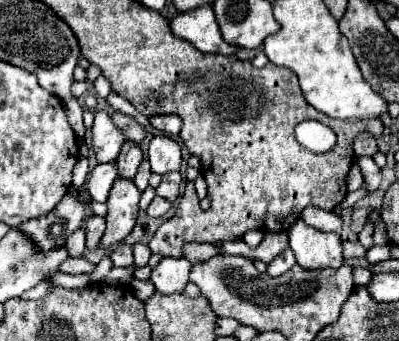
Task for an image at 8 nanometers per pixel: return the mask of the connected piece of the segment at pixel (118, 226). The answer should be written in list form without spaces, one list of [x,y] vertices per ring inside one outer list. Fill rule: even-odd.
[[[116,178],[110,196],[108,196],[108,214],[106,214],[106,232],[100,240],[100,246],[110,250],[118,246],[134,228],[138,218],[140,190],[132,180]]]

